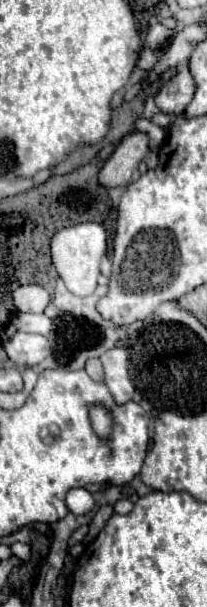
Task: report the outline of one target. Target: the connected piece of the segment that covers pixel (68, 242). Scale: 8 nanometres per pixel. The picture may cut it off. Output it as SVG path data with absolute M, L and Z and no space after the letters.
M83 222L83 224L63 228L51 240L53 266L57 268L65 286L77 296L89 296L95 292L97 278L99 278L99 264L105 252L107 252L107 234L103 224L97 222Z

